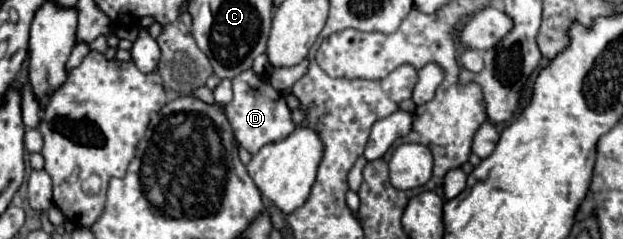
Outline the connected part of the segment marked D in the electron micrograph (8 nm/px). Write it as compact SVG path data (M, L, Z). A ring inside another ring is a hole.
M245 70L233 80L233 100L225 106L225 114L229 118L237 142L251 154L257 154L265 144L287 138L295 130L285 98L253 70Z

